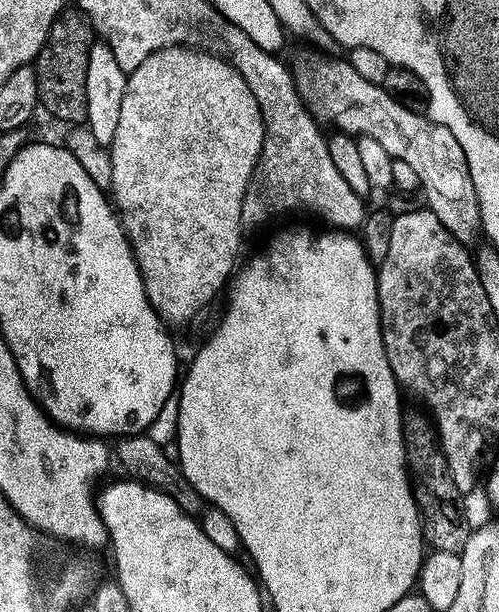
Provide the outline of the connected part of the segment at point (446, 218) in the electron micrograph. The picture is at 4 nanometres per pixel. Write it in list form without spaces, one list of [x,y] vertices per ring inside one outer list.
[[[321,59],[325,60],[301,60],[291,68],[297,92],[305,101],[309,111],[322,125],[334,124],[332,126],[334,129],[347,132],[354,138],[363,136],[375,138],[379,142],[379,146],[383,146],[383,150],[387,150],[390,158],[407,162],[407,166],[411,166],[411,170],[415,170],[415,174],[419,174],[420,191],[425,192],[426,201],[424,200],[424,203],[435,214],[435,218],[439,218],[439,222],[443,222],[443,226],[447,226],[447,230],[459,243],[466,246],[476,245],[478,243],[477,235],[480,237],[483,232],[479,198],[475,194],[475,186],[469,177],[469,167],[467,158],[463,154],[463,146],[459,146],[459,142],[455,142],[455,134],[451,134],[451,130],[447,130],[447,126],[437,124],[429,119],[428,115],[421,113],[420,116],[419,113],[413,112],[417,110],[396,100],[384,86],[375,82],[367,82],[367,78],[361,77],[359,70],[355,70],[349,65],[348,59]]]

